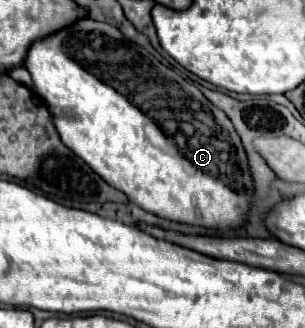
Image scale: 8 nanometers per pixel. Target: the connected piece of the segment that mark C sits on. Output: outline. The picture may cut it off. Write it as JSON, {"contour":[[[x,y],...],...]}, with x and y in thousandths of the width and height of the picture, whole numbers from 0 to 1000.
{"contour":[[[266,52],[108,125],[75,198],[102,223],[115,277],[148,302],[207,436],[364,570],[403,582],[430,619],[534,668],[620,686],[744,698],[797,680],[830,564],[757,369],[639,259],[423,125],[377,76]]]}

